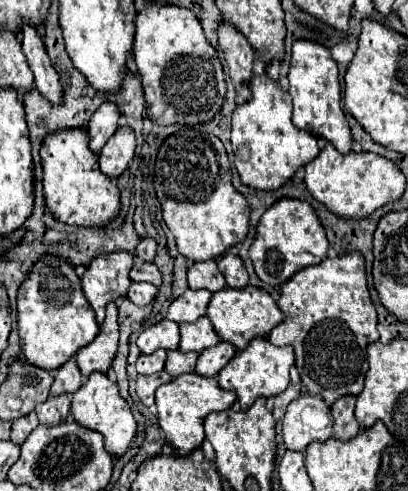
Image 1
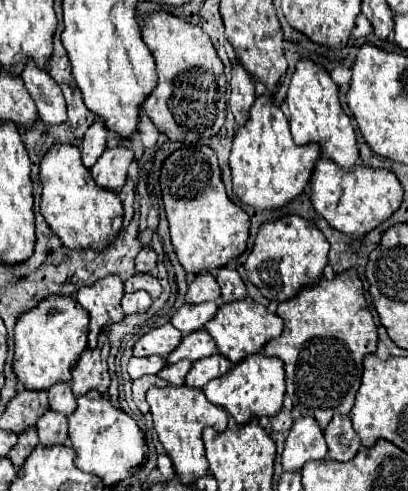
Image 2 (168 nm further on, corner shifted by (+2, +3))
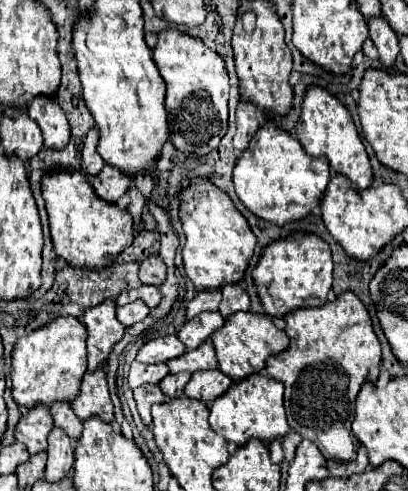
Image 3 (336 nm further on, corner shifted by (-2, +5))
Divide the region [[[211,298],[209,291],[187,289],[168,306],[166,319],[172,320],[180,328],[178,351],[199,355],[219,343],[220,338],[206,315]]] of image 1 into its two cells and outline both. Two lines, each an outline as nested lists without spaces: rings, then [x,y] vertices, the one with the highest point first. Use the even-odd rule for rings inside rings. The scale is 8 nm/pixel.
[[[187,289],[183,295],[172,301],[166,311],[166,319],[176,324],[194,323],[198,318],[206,316],[212,293]]]
[[[207,315],[198,318],[194,323],[182,323],[178,326],[180,328],[178,351],[180,352],[195,352],[199,355],[200,352],[215,347],[220,341]]]

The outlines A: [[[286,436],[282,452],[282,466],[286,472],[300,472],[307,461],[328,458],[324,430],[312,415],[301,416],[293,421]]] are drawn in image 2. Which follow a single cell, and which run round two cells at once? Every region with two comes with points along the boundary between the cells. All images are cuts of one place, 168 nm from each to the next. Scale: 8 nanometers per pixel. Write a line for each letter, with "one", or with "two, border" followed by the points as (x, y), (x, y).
A: one

